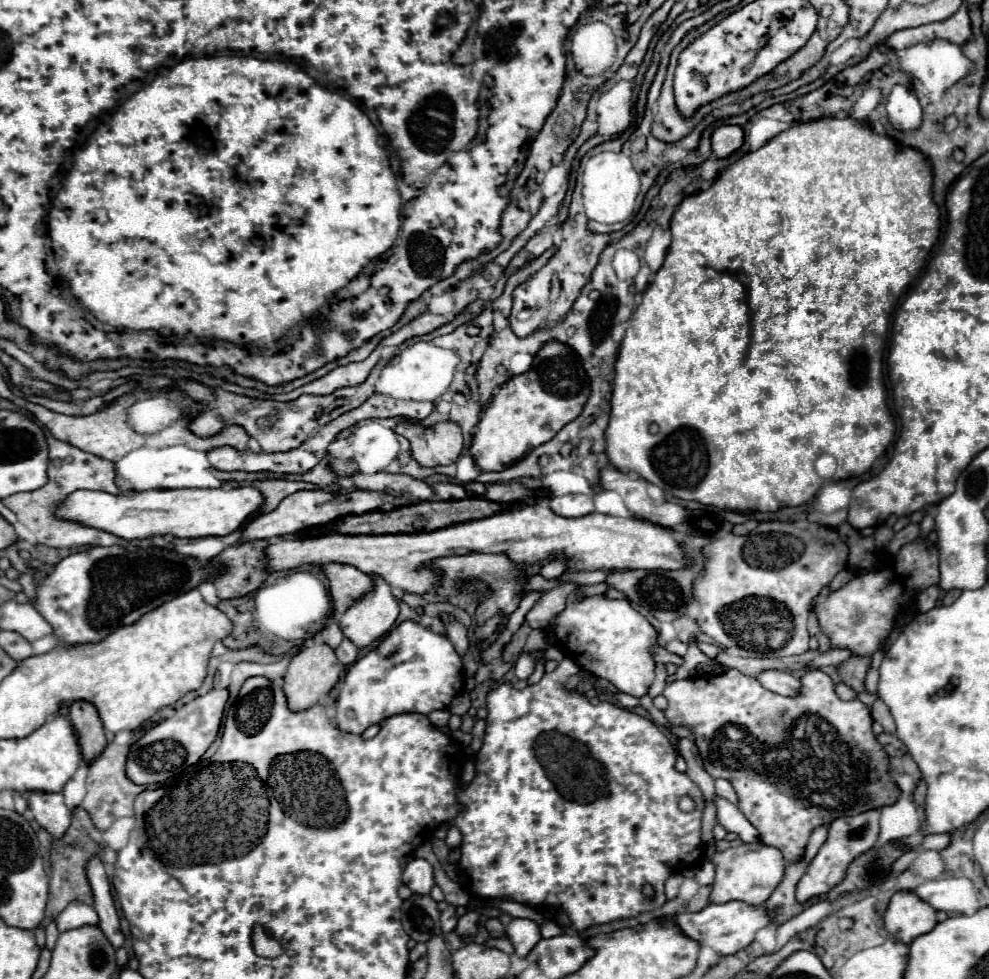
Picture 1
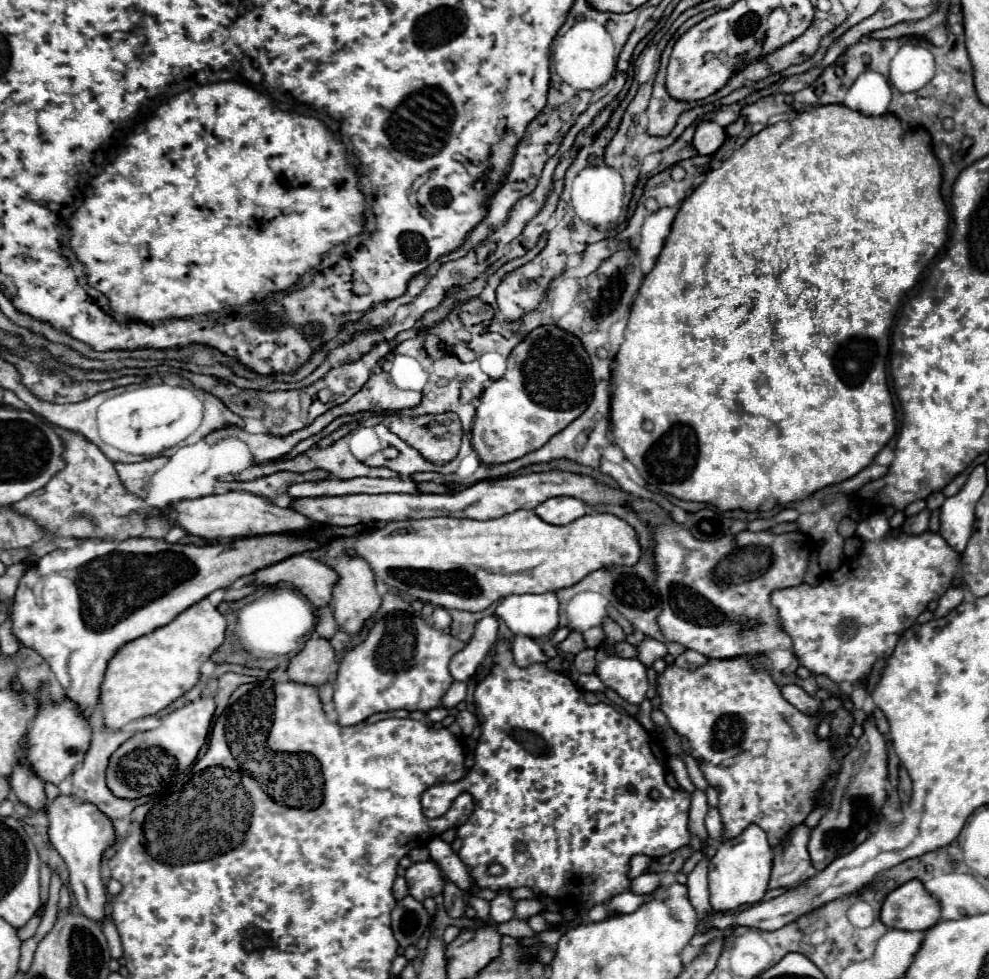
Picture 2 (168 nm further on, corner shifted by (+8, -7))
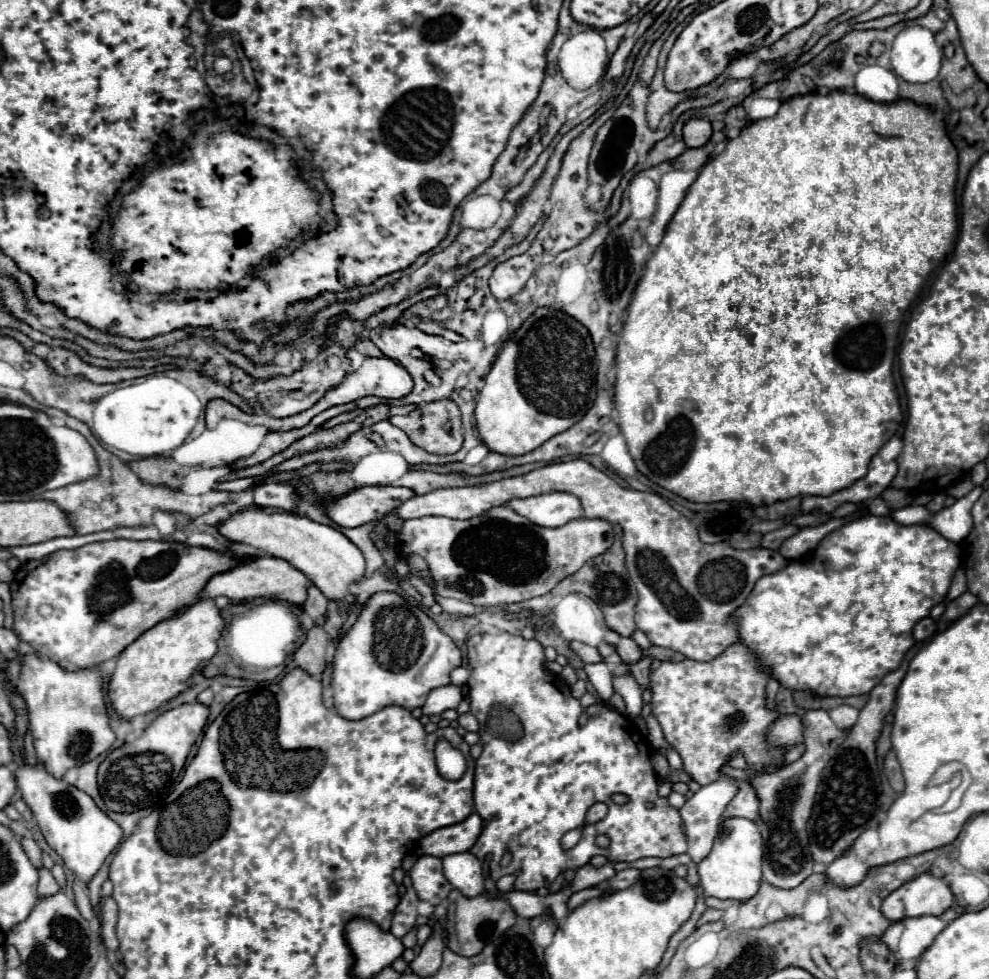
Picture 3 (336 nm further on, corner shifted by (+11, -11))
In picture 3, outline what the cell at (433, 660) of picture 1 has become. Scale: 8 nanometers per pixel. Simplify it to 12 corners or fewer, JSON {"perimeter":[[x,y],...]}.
{"perimeter":[[378,591],[334,653],[334,707],[422,707],[462,651]]}

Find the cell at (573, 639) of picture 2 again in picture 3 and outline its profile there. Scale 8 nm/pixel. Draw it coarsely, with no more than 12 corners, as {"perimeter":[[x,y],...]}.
{"perimeter":[[570,641],[570,649],[584,663],[602,661],[596,647]]}

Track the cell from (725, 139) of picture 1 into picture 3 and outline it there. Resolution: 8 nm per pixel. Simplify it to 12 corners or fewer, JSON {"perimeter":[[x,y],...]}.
{"perimeter":[[686,121],[684,143],[702,147],[712,137],[710,121]]}

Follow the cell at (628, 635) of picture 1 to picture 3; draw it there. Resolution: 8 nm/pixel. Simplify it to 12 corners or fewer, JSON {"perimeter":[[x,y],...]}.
{"perimeter":[[632,675],[614,677],[614,689],[636,719],[642,709],[642,689]]}

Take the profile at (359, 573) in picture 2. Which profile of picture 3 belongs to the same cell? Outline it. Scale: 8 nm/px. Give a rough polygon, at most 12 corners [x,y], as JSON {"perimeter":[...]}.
{"perimeter":[[250,507],[222,521],[230,541],[300,569],[354,603],[360,549],[334,527]]}

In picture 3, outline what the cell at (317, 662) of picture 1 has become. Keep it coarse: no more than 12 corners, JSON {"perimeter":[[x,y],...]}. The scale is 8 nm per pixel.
{"perimeter":[[322,625],[308,631],[294,653],[296,665],[320,677],[328,635]]}

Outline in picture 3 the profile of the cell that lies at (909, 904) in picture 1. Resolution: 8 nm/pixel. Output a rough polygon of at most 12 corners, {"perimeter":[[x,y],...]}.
{"perimeter":[[920,873],[884,899],[890,921],[942,915],[954,895],[946,879]]}

